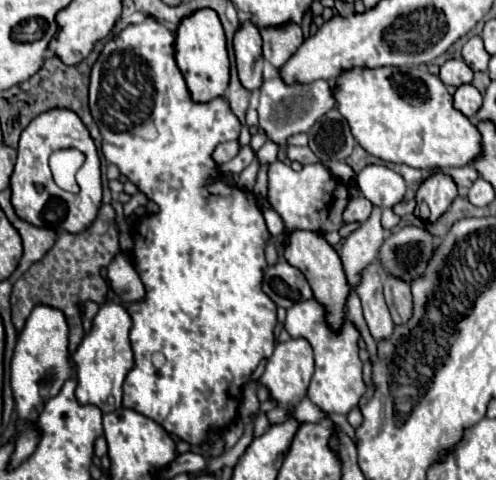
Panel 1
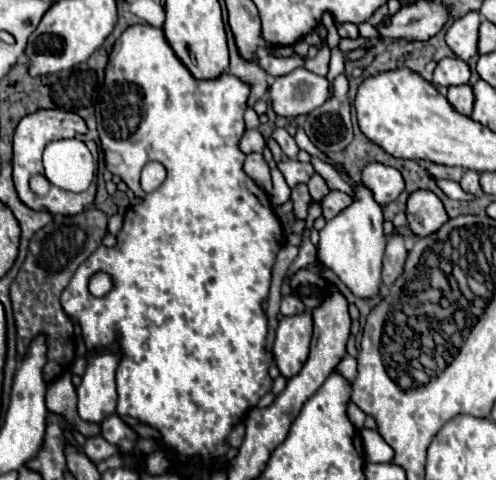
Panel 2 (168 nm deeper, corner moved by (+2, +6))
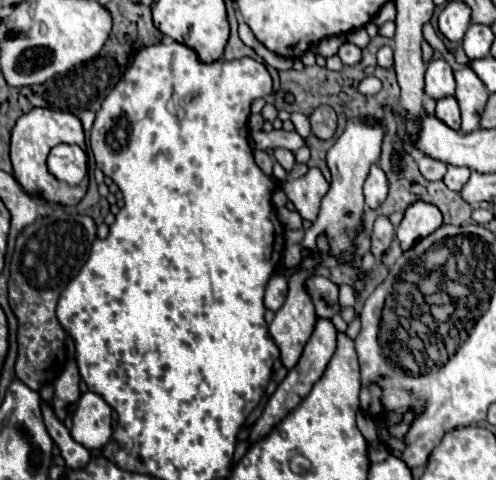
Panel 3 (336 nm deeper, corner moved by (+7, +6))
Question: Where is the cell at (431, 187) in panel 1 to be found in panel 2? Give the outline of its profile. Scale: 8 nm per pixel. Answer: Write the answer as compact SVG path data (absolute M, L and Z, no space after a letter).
M414 192L406 208L408 224L416 236L434 234L446 220L446 210L434 192Z

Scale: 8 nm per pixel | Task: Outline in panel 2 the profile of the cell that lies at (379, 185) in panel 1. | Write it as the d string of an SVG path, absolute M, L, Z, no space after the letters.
M368 162L360 172L360 180L362 184L366 184L366 188L370 188L378 204L394 202L404 188L402 174L396 168L378 162Z

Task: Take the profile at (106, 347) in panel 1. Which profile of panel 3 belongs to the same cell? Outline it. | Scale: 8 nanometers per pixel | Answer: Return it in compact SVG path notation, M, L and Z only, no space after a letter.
M87 392L79 398L71 436L87 450L101 450L111 440L111 408L99 394Z

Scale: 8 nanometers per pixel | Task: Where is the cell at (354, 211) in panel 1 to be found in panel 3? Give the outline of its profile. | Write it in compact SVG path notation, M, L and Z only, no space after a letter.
M309 168L309 172L301 178L287 178L283 184L283 192L295 204L297 212L305 220L315 220L321 198L327 194L329 182L323 178L319 168Z

